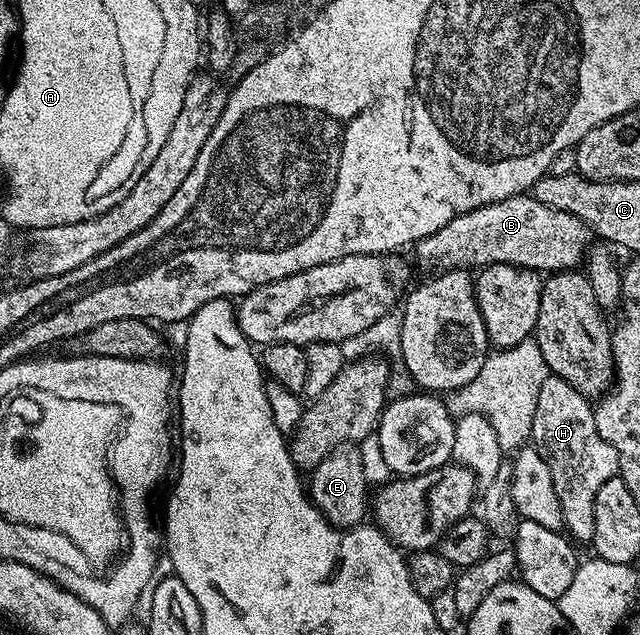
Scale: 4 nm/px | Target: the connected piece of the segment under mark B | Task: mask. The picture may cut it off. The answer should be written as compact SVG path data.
M520 195L501 199L497 203L489 203L477 207L468 213L457 215L441 231L433 231L433 235L422 237L415 242L413 252L423 269L446 271L449 269L465 269L478 271L489 265L518 265L520 269L534 269L543 275L574 270L582 266L585 254L589 249L589 230L587 225L577 219L577 215L569 215L565 211L553 211L553 207L545 207L545 203L537 203L534 195Z

